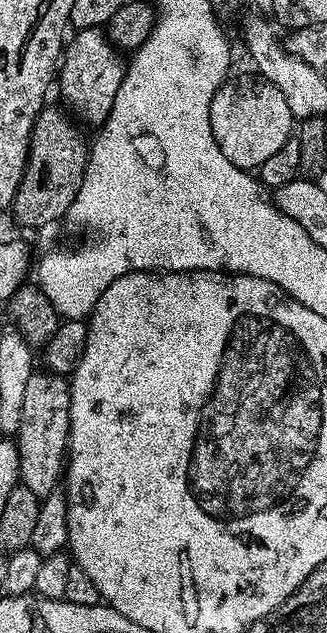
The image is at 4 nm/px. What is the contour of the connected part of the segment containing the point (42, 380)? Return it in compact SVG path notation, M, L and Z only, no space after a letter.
M36 372L29 376L29 384L25 384L25 401L21 403L21 424L17 431L17 445L19 448L19 482L25 488L29 488L29 492L33 492L33 496L37 496L41 500L47 498L60 485L61 479L65 474L65 459L67 457L67 442L71 438L71 383L62 374L53 374L50 372Z

